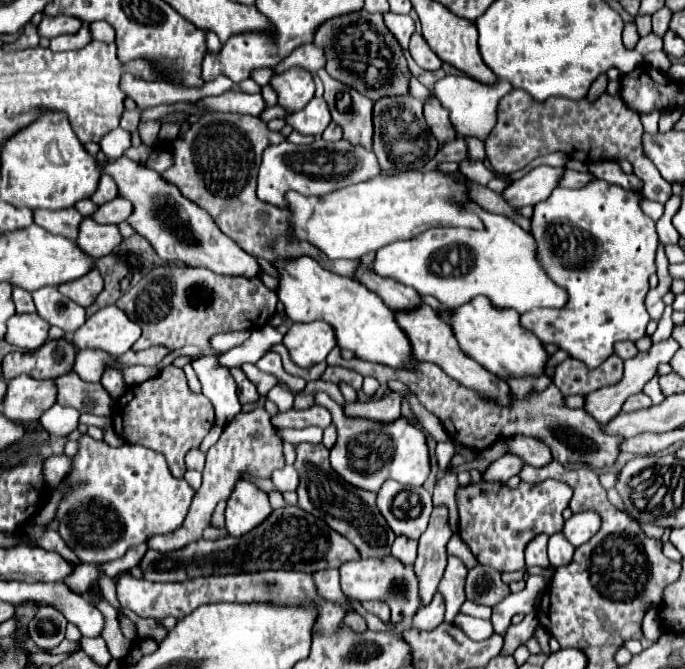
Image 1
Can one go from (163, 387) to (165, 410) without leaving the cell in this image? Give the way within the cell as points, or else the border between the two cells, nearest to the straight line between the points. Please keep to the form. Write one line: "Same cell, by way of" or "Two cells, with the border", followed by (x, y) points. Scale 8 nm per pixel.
Same cell, by way of (164, 399)

